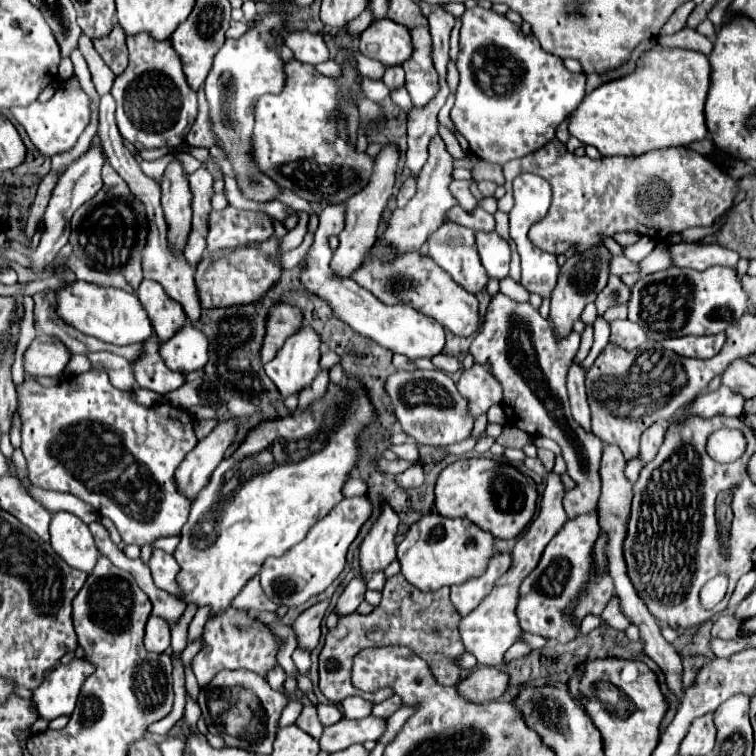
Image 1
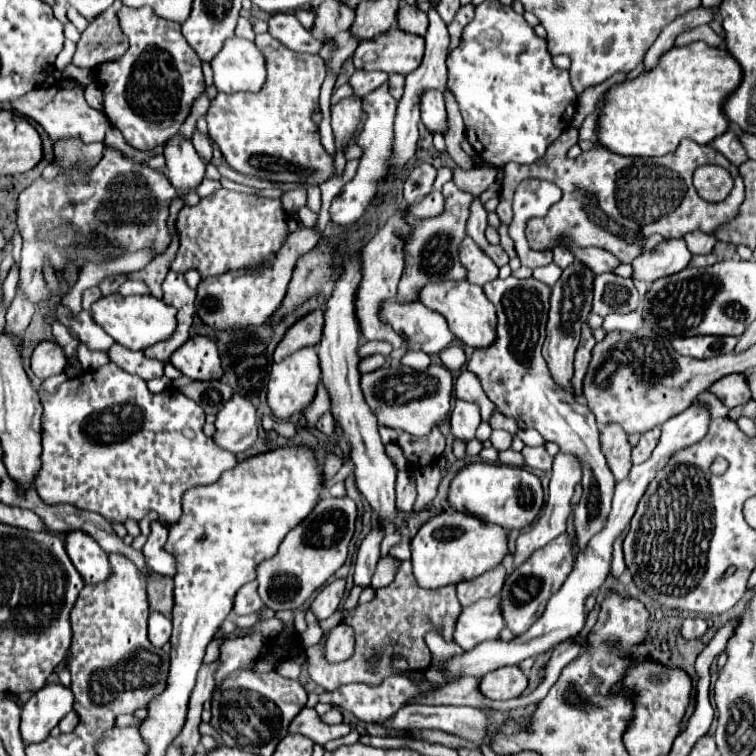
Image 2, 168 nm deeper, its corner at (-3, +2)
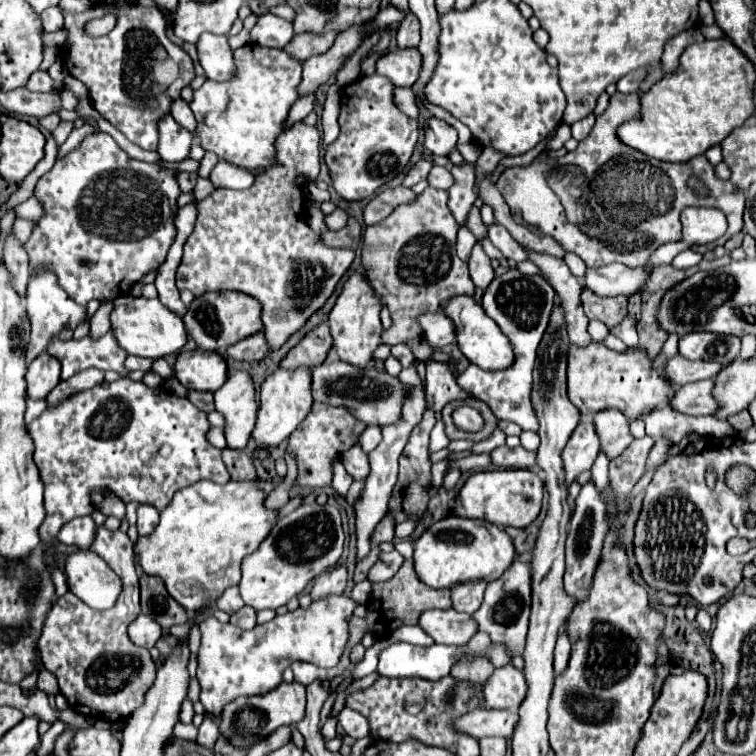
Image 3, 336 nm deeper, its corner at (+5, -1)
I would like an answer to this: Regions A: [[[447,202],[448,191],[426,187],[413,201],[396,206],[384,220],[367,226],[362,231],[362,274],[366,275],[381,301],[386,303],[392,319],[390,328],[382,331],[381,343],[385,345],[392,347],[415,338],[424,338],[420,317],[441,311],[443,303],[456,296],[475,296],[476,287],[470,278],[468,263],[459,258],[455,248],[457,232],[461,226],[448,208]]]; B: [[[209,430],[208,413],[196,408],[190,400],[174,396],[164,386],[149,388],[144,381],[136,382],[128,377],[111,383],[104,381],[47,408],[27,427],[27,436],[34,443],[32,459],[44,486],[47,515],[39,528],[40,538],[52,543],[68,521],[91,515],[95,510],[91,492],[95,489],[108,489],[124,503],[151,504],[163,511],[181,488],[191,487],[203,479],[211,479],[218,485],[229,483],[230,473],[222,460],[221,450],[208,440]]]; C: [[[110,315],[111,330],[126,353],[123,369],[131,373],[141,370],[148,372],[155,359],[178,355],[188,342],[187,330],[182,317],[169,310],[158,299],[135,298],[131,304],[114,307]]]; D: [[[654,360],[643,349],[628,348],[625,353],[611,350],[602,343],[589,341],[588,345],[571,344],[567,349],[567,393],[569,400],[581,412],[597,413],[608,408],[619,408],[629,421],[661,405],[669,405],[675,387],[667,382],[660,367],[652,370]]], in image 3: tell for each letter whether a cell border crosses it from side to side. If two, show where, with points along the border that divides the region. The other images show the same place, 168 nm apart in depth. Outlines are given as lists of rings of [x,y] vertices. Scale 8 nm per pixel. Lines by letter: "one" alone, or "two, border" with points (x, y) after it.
A: one
B: one
C: two, border (126, 355), (133, 354), (139, 355), (142, 358), (154, 359)
D: one

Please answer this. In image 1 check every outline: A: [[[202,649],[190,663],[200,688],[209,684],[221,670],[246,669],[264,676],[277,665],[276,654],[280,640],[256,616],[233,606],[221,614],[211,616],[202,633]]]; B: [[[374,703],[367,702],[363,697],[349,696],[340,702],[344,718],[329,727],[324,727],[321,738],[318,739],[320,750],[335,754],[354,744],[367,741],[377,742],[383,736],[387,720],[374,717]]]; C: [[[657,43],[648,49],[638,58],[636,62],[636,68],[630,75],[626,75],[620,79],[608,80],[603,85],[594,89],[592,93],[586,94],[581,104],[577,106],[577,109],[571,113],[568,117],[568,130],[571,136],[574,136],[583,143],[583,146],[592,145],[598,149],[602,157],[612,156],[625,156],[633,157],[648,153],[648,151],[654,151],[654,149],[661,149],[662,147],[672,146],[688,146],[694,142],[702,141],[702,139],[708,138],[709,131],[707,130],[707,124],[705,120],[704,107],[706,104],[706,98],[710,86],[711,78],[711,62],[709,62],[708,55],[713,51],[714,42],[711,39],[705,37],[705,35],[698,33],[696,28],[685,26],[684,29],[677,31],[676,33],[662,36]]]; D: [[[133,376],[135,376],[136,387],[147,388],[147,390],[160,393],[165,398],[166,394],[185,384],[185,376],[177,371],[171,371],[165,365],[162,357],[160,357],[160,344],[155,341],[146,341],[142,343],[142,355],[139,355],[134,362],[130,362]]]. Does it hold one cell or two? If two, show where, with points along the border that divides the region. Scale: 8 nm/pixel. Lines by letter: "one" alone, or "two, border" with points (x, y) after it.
A: one
B: two, border (371, 714), (362, 718), (344, 718)
C: two, border (657, 43), (665, 46), (690, 48), (707, 55)
D: one

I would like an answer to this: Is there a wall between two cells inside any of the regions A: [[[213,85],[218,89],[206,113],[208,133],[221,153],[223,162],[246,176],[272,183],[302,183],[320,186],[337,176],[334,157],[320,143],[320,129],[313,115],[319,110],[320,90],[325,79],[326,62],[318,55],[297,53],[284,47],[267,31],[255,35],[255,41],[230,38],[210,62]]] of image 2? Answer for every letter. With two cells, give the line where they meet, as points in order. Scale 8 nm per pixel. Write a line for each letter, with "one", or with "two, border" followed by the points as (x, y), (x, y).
A: two, border (253, 42), (265, 58), (266, 78), (262, 88), (256, 92), (218, 93)

